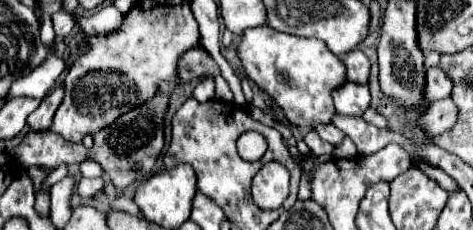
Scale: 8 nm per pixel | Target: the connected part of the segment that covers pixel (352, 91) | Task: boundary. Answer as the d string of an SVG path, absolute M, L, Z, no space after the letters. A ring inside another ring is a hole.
M344 82L340 88L332 92L332 100L336 112L342 116L362 116L362 112L370 106L370 92L366 84Z

